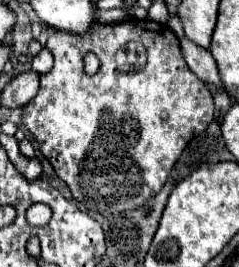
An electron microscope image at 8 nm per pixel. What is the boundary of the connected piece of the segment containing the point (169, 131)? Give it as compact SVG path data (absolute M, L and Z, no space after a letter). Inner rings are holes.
M148 19L96 25L96 29L84 37L68 37L68 33L56 31L48 37L46 47L54 55L54 67L40 77L38 95L22 109L26 129L34 135L56 175L86 209L110 215L144 205L162 189L188 141L210 125L214 101L208 85L188 69L180 53L178 37L170 27ZM132 49L136 49L134 67L130 67L130 57L134 61L134 55L130 55ZM88 51L94 51L102 63L100 71L92 77L82 71L82 59Z

